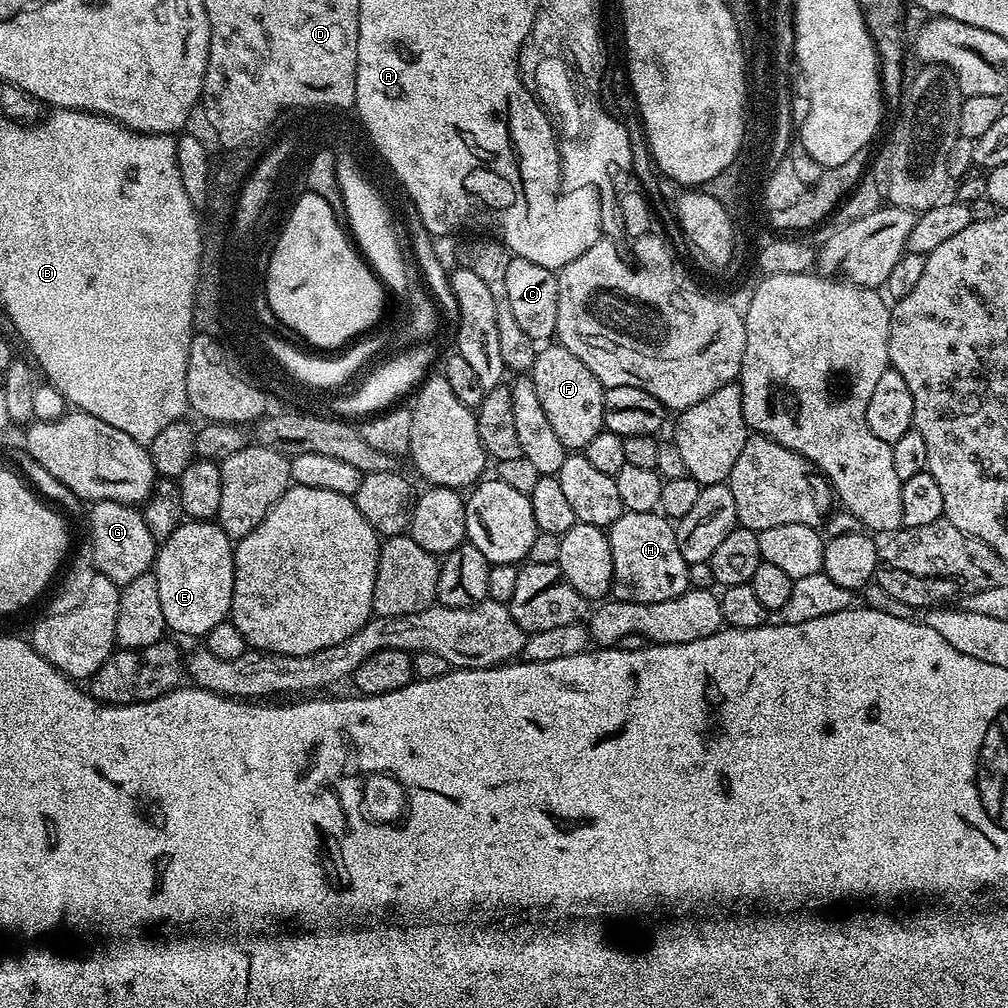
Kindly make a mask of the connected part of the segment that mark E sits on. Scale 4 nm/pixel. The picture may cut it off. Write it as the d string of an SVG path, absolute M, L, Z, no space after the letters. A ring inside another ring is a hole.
M188 520L159 545L154 571L158 582L158 599L162 602L162 618L169 633L204 638L210 630L214 630L214 626L218 626L218 622L229 619L234 590L233 551L233 541L220 529L219 523L210 520Z

